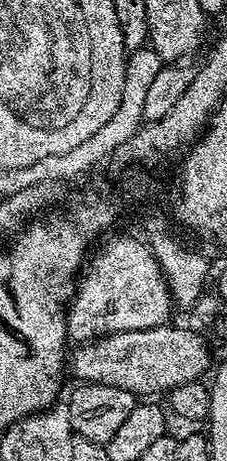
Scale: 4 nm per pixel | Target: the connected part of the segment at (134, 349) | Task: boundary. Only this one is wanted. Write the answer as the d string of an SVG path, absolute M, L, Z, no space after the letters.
M167 323L160 327L152 327L151 329L145 329L144 331L120 331L116 335L108 335L107 337L98 337L95 341L87 341L79 344L78 349L73 350L72 353L72 369L74 365L74 373L79 378L77 379L82 383L89 383L92 385L111 385L112 387L120 387L124 391L137 395L139 398L146 399L151 395L158 395L154 393L162 393L162 395L169 394L170 390L180 387L180 383L192 383L193 381L202 381L205 378L206 368L207 373L211 368L210 365L210 345L197 333L194 329L181 329L180 326L174 325L175 323Z

